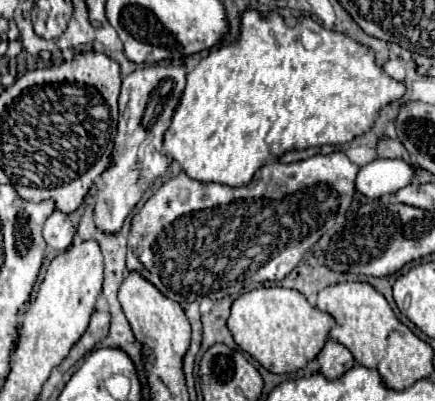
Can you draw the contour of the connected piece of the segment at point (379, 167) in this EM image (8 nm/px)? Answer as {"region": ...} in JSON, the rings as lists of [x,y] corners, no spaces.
{"region":[[[376,159],[360,167],[356,175],[356,189],[370,199],[378,199],[410,185],[418,169],[418,165],[404,159]]]}

